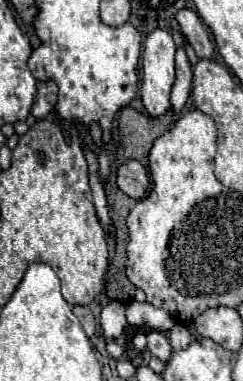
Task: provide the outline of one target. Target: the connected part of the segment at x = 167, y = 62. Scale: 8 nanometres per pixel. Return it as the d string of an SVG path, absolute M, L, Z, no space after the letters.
M152 30L142 46L142 82L140 82L140 98L150 116L166 114L170 108L170 88L174 84L174 40L166 30Z

